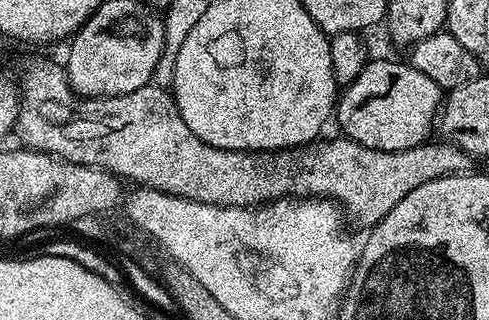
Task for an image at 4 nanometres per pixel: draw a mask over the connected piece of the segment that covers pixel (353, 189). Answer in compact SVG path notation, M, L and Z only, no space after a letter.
M34 59L26 67L26 72L23 73L22 79L20 75L20 102L18 105L18 122L16 124L16 139L18 139L23 148L31 151L43 151L49 155L54 155L58 159L64 161L72 161L76 165L88 165L89 167L98 167L102 171L111 171L113 175L118 176L119 180L127 181L131 179L134 185L150 187L154 191L163 191L169 195L179 195L185 199L191 199L197 203L214 203L217 207L257 207L272 203L276 199L284 199L293 196L297 193L299 196L317 197L319 199L329 199L336 201L338 206L342 208L347 216L350 215L365 229L372 229L382 220L389 211L396 209L396 205L400 205L400 201L404 201L404 197L408 197L408 193L412 193L412 189L420 189L420 185L424 185L428 181L436 181L445 175L461 175L471 170L471 156L465 155L461 149L455 147L449 141L427 141L418 147L412 149L404 149L403 151L381 151L380 149L368 149L364 145L360 145L356 141L345 137L337 137L338 139L326 139L307 143L305 147L300 147L294 150L275 151L273 153L258 153L254 154L249 151L225 151L224 149L216 149L212 145L208 145L204 141L200 141L196 137L196 133L192 133L192 129L188 129L188 125L184 125L184 117L180 117L180 109L174 101L174 96L165 87L155 85L147 85L136 89L130 95L121 95L120 97L104 97L103 99L84 99L81 95L77 95L70 87L70 82L66 76L66 68L61 62L53 63L50 59Z

